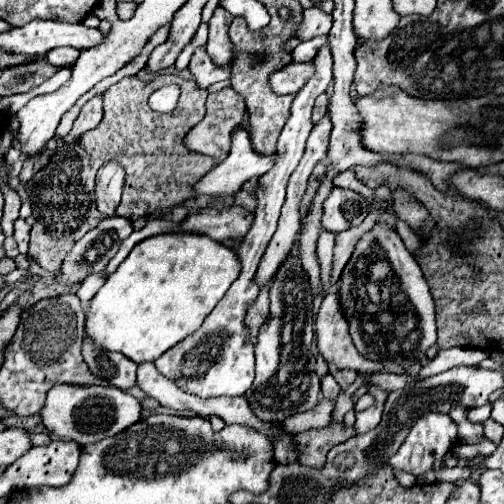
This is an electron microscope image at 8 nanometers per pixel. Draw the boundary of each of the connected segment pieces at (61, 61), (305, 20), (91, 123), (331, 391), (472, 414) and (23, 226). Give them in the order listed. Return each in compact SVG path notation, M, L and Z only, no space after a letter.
M54 48L52 52L46 54L46 60L58 68L64 68L64 66L74 64L78 56L80 56L80 50L76 48Z
M312 6L312 8L302 10L302 22L298 26L296 38L300 42L306 42L306 40L312 40L316 36L328 34L330 28L332 28L332 16L326 14L326 12L322 12L320 8Z
M98 94L82 106L80 116L76 118L76 122L70 130L70 134L64 138L64 142L76 142L84 132L88 132L88 130L92 130L100 124L100 120L102 120L102 100L104 100L104 94Z
M330 374L322 378L322 394L328 400L336 400L336 396L340 394L340 386L338 386L338 382Z
M486 404L486 406L480 406L480 408L470 408L466 414L468 414L470 422L486 422L490 418L490 410L492 410L492 406Z
M18 218L16 220L16 226L14 226L14 238L18 242L18 250L22 254L28 252L28 242L30 242L30 226L26 224L24 218Z

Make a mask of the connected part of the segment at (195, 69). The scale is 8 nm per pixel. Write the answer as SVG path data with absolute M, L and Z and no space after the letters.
M198 48L192 54L190 60L190 72L194 74L194 82L198 84L198 88L208 88L214 82L220 80L230 80L232 74L232 62L218 66L206 52L206 48Z

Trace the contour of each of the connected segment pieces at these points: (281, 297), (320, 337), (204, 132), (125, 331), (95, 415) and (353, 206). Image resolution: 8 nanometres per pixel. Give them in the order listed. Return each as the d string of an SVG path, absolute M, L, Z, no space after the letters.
M288 254L288 258L280 264L278 272L274 274L274 280L270 284L270 316L260 326L258 342L256 342L256 380L252 388L246 392L246 400L252 408L252 412L264 420L264 422L276 422L280 424L286 416L306 412L318 404L318 392L320 392L320 378L314 372L316 366L316 352L312 348L314 342L314 312L312 312L312 292L308 284L308 276L304 270L300 270L298 260Z
M332 288L320 306L316 316L316 346L318 354L336 364L340 370L358 370L358 372L380 372L380 364L372 360L364 360L348 334L348 322L340 316L340 304L336 300L336 288Z
M230 86L220 92L212 92L206 100L204 120L184 136L184 146L190 152L210 154L220 164L224 156L228 156L230 132L236 124L240 124L244 108L244 98Z
M166 232L138 242L120 268L106 278L90 304L86 332L106 350L118 350L136 364L154 362L168 348L200 328L204 318L214 310L230 284L240 276L240 256L236 250L196 232Z
M56 384L46 398L46 404L40 412L44 426L64 438L74 440L80 446L96 444L106 436L116 436L128 424L134 424L140 418L140 402L130 396L126 390L114 386L74 386L74 384Z
M334 188L324 202L322 226L330 232L342 232L350 226L358 226L368 212L368 202L354 190Z

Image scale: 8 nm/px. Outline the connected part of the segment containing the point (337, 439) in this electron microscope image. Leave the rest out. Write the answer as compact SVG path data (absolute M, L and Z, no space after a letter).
M330 424L328 428L322 428L322 430L310 430L310 432L296 434L296 438L292 440L298 450L298 460L306 466L320 468L326 460L328 450L352 436L354 436L352 428L344 428L342 424Z

